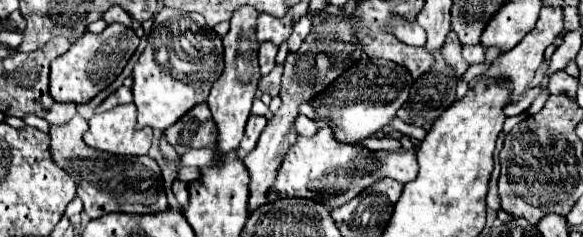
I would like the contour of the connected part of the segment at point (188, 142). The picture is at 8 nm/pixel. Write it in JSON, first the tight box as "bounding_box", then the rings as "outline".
{"bounding_box":[166,102,216,154],"outline":[[[206,102],[188,110],[174,126],[166,130],[168,142],[176,148],[178,154],[184,154],[188,148],[214,148],[216,132],[210,108]]]}

